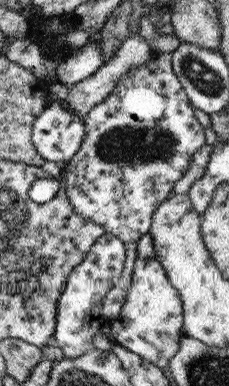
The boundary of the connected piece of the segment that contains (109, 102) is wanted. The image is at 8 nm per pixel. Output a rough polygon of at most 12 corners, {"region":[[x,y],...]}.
{"region":[[171,53],[86,114],[63,179],[119,237],[119,317],[138,240],[206,145]]}

